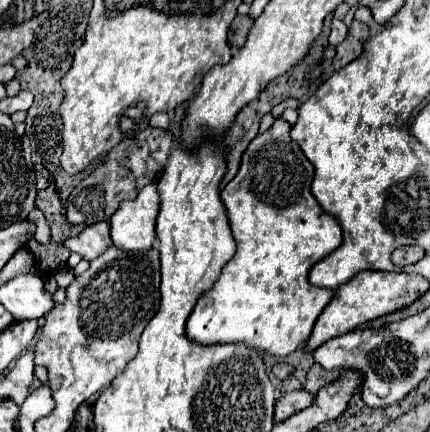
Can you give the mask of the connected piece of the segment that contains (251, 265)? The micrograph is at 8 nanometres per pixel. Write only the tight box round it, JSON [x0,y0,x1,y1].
[186,118,342,358]

